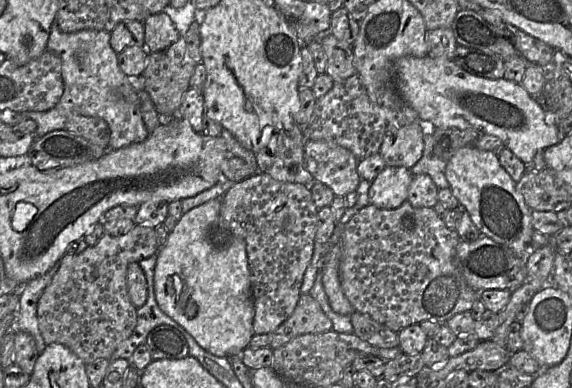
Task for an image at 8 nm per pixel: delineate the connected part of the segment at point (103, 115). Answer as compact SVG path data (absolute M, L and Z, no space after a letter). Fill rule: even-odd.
M55 20L51 26L47 50L61 59L64 92L59 102L49 110L18 112L25 115L25 119L31 118L37 123L36 137L65 129L67 120L74 114L80 114L106 121L110 129L110 149L116 150L147 138L149 133L141 115L139 94L118 65L118 53L110 45L110 32L86 29L65 33Z

